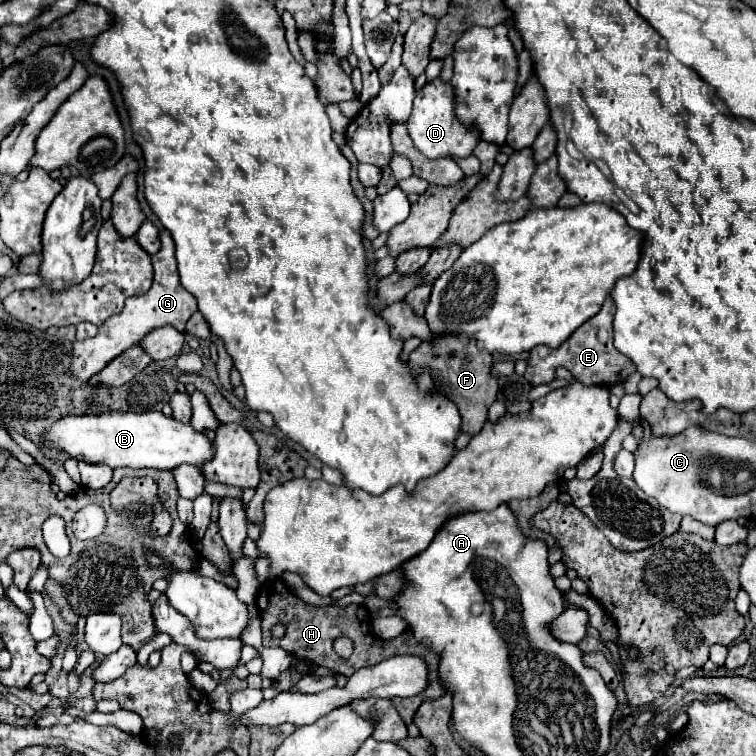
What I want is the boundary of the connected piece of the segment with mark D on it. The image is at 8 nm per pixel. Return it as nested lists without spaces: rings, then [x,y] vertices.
[[[434,79],[426,83],[414,99],[412,115],[408,119],[408,135],[414,143],[414,147],[426,157],[426,159],[458,159],[472,155],[474,147],[478,145],[476,131],[468,131],[468,127],[460,125],[460,121],[452,113],[452,87],[448,83],[442,83],[440,79]]]

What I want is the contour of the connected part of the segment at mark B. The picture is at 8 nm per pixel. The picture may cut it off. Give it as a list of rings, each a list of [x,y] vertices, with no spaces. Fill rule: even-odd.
[[[160,411],[104,415],[68,415],[56,421],[44,435],[42,445],[54,451],[64,451],[70,457],[86,463],[104,463],[112,469],[174,469],[182,463],[202,467],[214,457],[214,443],[204,431],[194,431],[192,425],[166,417]]]

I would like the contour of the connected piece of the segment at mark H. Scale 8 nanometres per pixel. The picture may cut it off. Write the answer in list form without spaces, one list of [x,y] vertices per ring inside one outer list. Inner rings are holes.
[[[268,579],[260,585],[258,589],[258,597],[256,597],[256,605],[260,609],[260,617],[262,617],[262,639],[264,639],[264,647],[282,647],[286,653],[290,653],[294,659],[298,661],[310,661],[314,665],[320,667],[328,667],[328,669],[336,669],[338,673],[350,677],[354,671],[362,669],[362,667],[370,667],[376,665],[384,659],[390,659],[394,655],[424,655],[424,659],[438,669],[438,661],[440,657],[432,651],[422,647],[422,643],[418,643],[418,639],[412,635],[410,629],[406,629],[402,635],[394,637],[394,639],[374,639],[372,633],[368,631],[368,609],[360,607],[360,605],[346,605],[346,607],[312,607],[306,605],[304,601],[300,601],[288,587],[284,587],[282,579]],[[282,623],[286,625],[286,637],[284,639],[272,639],[270,637],[270,627]],[[340,635],[346,635],[354,641],[354,655],[350,659],[342,659],[336,655],[332,641]]]

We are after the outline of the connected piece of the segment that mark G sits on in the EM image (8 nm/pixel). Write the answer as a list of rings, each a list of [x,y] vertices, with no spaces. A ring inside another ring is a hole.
[[[162,227],[158,229],[160,235],[160,251],[152,255],[152,265],[154,265],[154,283],[150,291],[142,297],[132,297],[126,301],[122,313],[116,317],[110,317],[106,323],[98,327],[98,335],[92,339],[84,341],[74,341],[72,343],[72,363],[70,363],[70,373],[80,379],[80,381],[90,381],[92,375],[100,373],[114,357],[124,353],[128,347],[136,345],[140,337],[144,337],[148,331],[172,325],[178,331],[184,333],[186,321],[198,311],[196,299],[180,285],[178,281],[178,271],[176,271],[176,257],[174,257],[174,243],[168,231]]]

